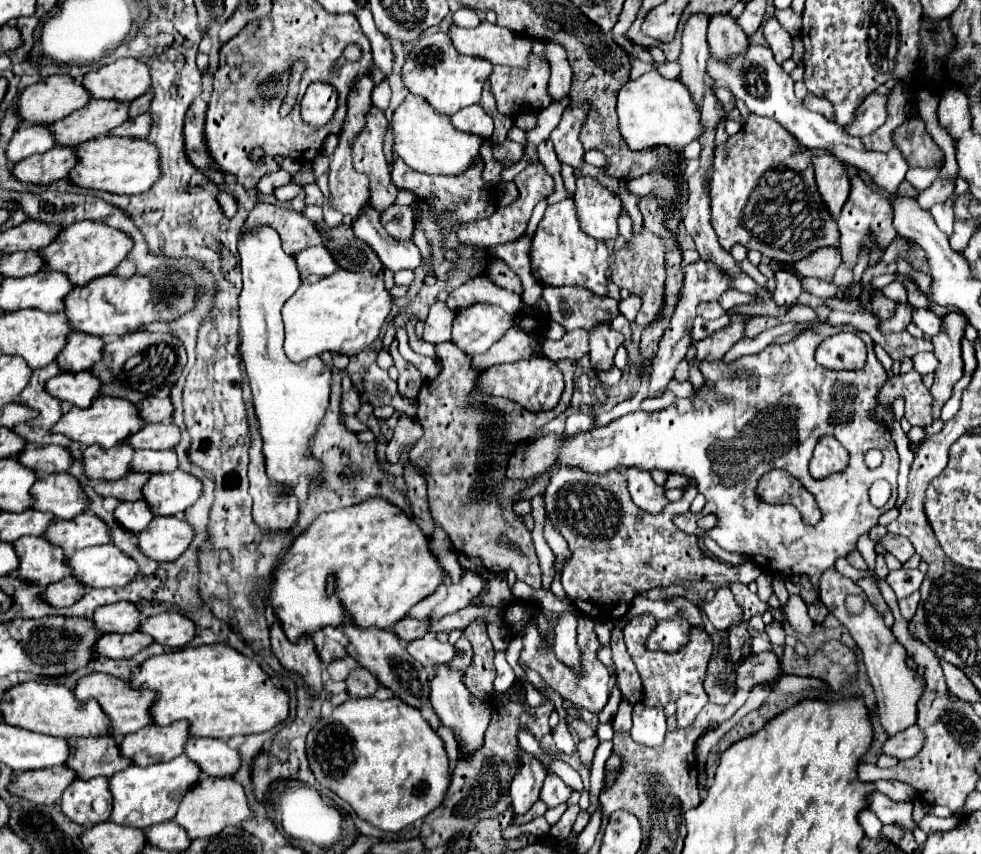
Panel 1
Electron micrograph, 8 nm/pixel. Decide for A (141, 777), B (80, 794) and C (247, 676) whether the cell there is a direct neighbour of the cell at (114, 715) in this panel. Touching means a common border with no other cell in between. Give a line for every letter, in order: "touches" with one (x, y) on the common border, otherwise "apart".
A: apart
B: apart
C: touches (152, 700)

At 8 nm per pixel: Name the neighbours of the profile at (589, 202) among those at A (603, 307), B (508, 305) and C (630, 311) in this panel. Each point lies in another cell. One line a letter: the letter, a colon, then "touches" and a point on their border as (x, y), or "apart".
A: apart
B: apart
C: apart

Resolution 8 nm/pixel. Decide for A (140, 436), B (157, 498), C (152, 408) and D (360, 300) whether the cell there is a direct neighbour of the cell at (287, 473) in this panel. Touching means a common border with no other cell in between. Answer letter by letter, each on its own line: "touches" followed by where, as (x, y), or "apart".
A: apart
B: apart
C: apart
D: touches (284, 331)

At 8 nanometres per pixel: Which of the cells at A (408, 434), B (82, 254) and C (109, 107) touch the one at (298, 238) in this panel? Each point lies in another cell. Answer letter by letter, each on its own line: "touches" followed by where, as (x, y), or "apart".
A: apart
B: apart
C: apart

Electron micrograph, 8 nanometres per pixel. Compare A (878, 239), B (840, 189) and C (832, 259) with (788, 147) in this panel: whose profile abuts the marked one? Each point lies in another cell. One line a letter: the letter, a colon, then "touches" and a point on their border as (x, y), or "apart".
A: touches (837, 231)
B: touches (817, 189)
C: touches (813, 251)

